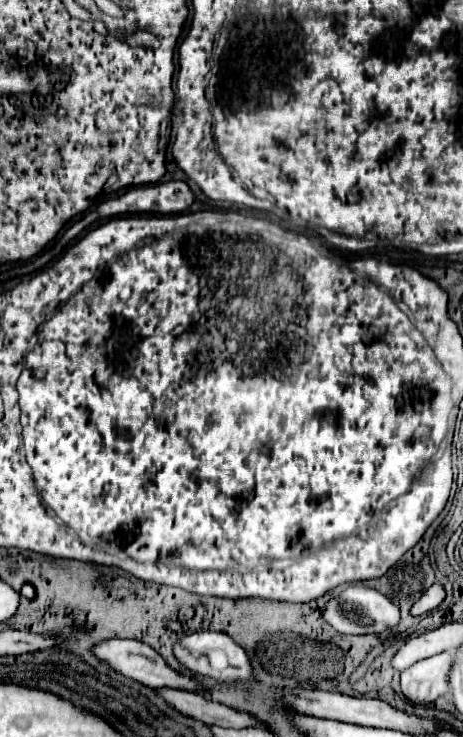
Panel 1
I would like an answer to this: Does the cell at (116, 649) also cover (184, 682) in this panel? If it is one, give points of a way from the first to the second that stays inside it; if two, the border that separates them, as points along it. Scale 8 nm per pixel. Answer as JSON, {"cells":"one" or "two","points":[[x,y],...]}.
{"cells":"one","points":[[132,663]]}

